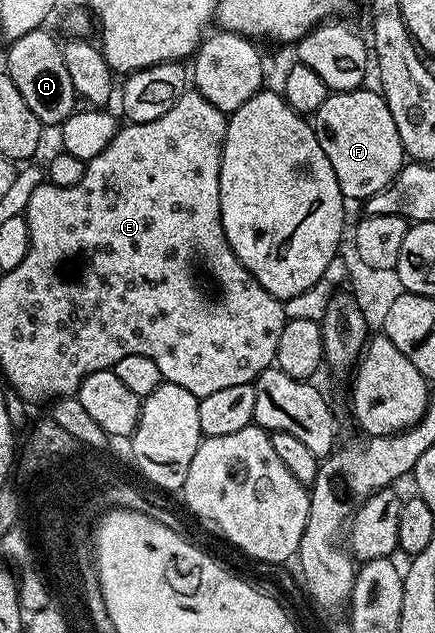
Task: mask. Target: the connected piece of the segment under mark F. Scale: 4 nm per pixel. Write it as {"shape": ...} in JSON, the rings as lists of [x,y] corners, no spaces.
{"shape":[[[376,89],[366,90],[329,93],[314,113],[318,145],[330,157],[334,177],[338,177],[338,185],[348,201],[363,201],[389,187],[406,162],[398,125],[394,125],[383,94]]]}

